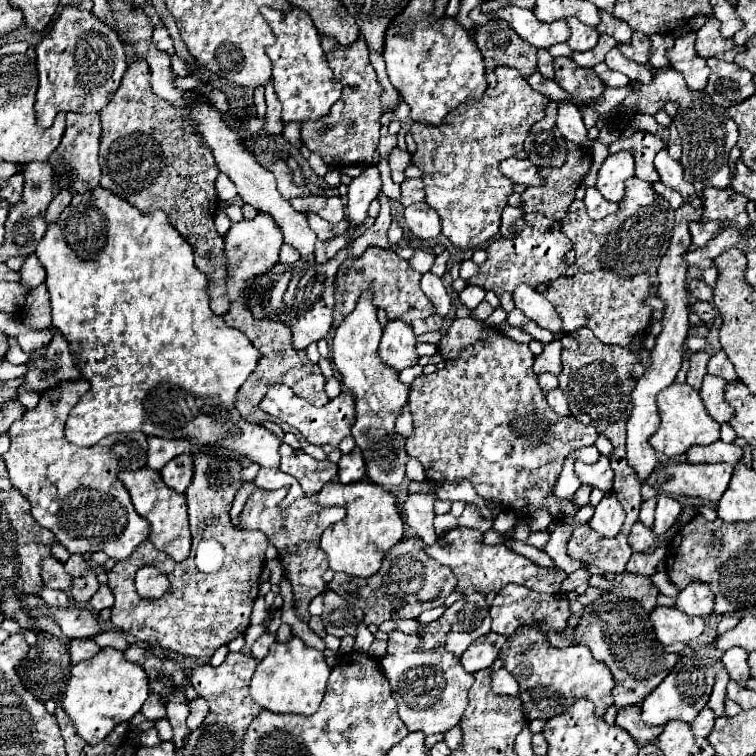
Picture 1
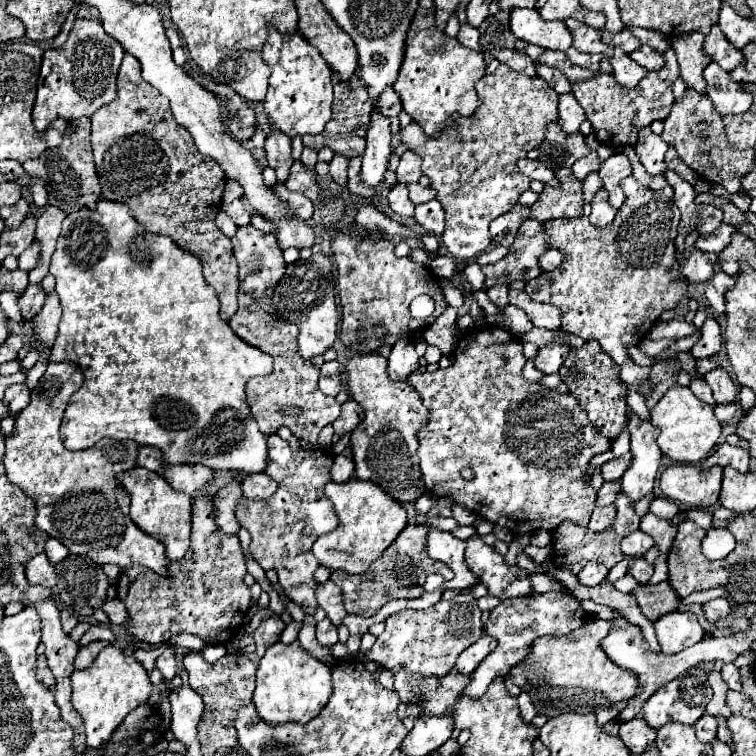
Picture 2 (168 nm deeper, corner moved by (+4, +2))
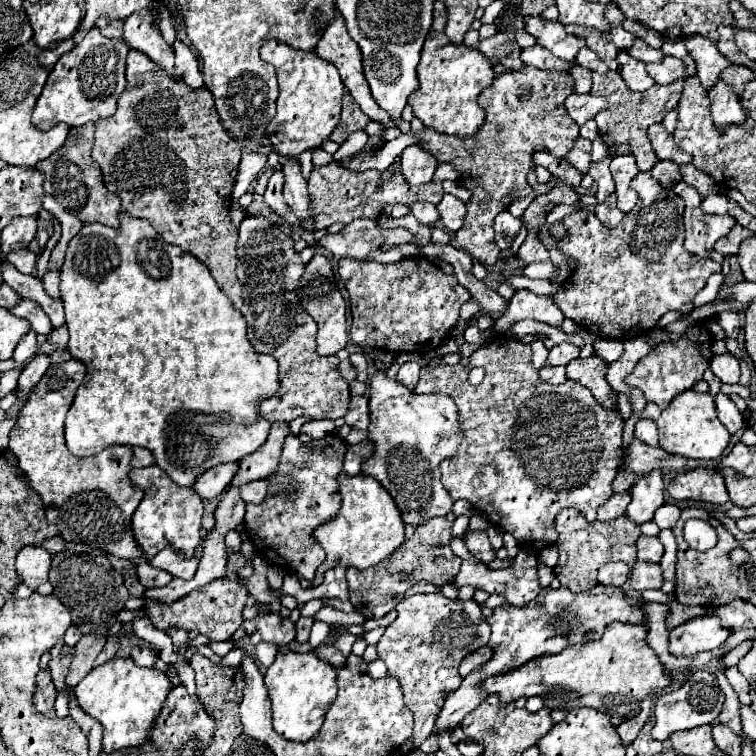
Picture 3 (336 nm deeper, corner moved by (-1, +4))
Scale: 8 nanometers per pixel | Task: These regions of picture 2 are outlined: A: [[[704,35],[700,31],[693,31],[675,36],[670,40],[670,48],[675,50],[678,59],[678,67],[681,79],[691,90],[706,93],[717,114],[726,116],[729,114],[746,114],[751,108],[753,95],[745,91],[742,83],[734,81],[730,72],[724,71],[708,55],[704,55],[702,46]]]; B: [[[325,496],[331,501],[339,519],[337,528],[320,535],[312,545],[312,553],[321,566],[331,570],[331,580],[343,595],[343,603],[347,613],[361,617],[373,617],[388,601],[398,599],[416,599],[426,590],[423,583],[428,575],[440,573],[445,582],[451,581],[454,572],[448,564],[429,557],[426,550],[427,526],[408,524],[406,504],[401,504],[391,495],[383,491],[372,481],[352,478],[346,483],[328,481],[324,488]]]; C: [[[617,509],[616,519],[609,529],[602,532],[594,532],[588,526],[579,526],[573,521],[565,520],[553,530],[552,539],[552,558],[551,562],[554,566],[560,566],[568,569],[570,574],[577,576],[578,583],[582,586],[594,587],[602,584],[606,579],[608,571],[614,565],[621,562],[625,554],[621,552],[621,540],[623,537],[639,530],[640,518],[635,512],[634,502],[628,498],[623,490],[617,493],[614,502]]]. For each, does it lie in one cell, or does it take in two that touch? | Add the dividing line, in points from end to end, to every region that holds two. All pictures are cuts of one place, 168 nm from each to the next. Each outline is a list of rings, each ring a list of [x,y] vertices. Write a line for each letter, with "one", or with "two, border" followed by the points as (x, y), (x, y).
A: two, border (711, 60), (703, 69), (706, 92)
B: two, border (408, 524), (363, 572), (350, 573), (340, 569), (335, 569), (331, 572)
C: two, border (609, 569), (599, 562), (590, 561), (576, 575)

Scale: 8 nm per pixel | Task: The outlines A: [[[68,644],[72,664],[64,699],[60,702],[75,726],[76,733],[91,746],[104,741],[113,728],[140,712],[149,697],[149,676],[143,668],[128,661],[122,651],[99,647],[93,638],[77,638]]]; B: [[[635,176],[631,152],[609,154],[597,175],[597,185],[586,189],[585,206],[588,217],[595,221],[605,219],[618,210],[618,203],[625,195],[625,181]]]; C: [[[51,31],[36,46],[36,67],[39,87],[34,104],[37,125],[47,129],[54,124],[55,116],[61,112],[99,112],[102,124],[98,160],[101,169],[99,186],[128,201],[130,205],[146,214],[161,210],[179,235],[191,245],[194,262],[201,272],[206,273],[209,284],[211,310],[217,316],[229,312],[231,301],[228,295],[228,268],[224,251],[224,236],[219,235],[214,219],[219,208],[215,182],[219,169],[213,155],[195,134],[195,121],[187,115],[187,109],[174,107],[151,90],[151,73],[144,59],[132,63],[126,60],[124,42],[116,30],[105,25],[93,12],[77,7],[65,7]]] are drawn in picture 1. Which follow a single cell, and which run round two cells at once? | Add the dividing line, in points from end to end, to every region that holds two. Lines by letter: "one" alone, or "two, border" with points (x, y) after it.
A: two, border (102, 648), (90, 658), (83, 659), (72, 665)
B: two, border (596, 185), (596, 188), (606, 198), (617, 203)
C: two, border (128, 63), (116, 91), (100, 112)

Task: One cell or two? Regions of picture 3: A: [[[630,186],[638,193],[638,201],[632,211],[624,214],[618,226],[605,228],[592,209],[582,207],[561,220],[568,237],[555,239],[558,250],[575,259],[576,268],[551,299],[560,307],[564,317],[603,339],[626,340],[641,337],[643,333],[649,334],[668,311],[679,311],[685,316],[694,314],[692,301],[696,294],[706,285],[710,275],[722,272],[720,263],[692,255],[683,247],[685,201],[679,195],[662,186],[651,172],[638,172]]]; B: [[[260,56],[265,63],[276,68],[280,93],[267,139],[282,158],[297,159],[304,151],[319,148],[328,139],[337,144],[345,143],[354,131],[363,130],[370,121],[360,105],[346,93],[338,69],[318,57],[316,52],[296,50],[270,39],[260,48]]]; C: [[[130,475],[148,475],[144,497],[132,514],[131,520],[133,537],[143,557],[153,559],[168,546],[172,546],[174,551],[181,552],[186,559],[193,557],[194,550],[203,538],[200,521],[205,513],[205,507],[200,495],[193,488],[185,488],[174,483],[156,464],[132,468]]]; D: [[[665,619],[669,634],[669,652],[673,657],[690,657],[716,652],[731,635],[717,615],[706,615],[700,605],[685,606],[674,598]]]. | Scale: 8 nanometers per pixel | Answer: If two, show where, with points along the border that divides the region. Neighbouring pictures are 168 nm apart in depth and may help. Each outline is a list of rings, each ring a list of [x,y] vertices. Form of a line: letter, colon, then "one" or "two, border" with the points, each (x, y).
A: one
B: two, border (346, 93), (341, 100), (339, 122), (329, 138)
C: one
D: two, border (705, 615), (696, 616), (670, 630)

